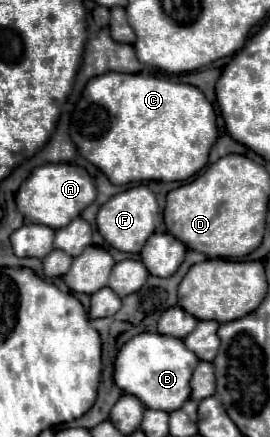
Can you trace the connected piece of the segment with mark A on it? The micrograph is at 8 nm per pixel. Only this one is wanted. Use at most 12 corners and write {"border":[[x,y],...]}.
{"border":[[48,163],[16,193],[28,223],[50,229],[96,199],[86,169]]}

